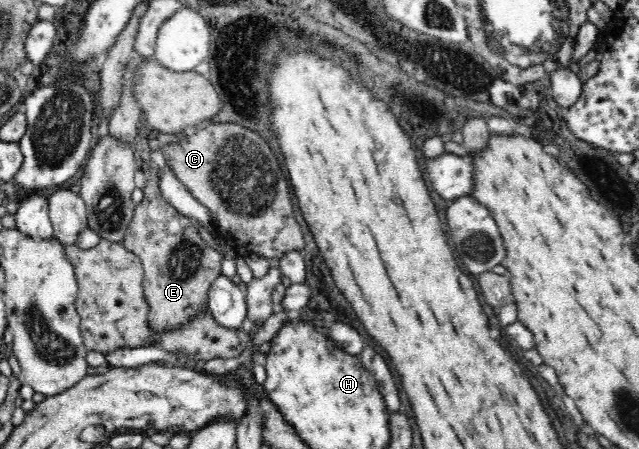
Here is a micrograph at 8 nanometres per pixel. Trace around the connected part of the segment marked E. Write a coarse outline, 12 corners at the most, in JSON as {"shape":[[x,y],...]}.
{"shape":[[158,169],[122,245],[153,335],[207,312],[222,258],[161,197]]}

